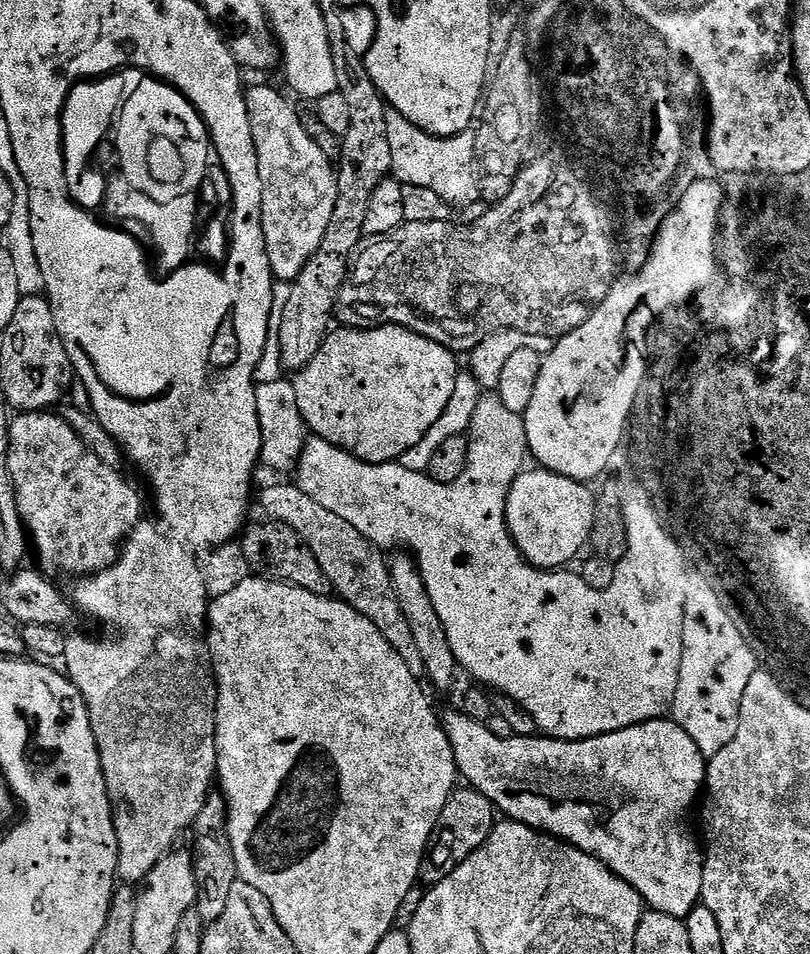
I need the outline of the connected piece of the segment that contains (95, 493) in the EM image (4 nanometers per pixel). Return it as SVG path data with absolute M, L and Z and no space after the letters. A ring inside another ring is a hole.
M55 411L20 412L17 417L8 426L8 472L12 476L21 519L26 519L26 514L32 516L32 512L38 512L38 518L46 520L40 524L50 532L34 534L34 530L26 530L33 545L42 544L42 550L34 550L41 564L39 567L48 574L65 572L75 578L87 578L106 570L116 561L121 545L142 520L139 494L120 477L117 469L106 466L106 462L86 450L82 438L78 438Z

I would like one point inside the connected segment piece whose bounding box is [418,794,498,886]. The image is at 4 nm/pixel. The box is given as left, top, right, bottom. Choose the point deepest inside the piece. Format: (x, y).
(464, 824)

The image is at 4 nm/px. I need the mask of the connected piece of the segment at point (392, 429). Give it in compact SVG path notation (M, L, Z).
M393 324L340 326L329 331L317 356L295 373L298 410L313 437L329 440L331 444L371 464L396 462L443 417L454 394L458 375L456 360L457 353L408 328Z

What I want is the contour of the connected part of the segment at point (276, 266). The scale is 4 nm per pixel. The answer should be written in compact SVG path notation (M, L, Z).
M248 88L244 101L248 107L248 122L252 131L253 145L258 160L260 179L260 227L259 235L264 235L262 247L270 262L273 277L277 281L295 281L309 261L321 250L324 236L333 227L336 202L339 198L337 169L328 161L328 156L312 141L310 133L304 129L300 116L288 105L288 100L272 88Z

